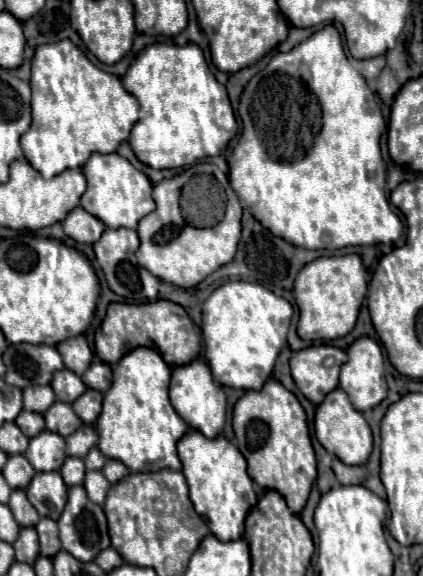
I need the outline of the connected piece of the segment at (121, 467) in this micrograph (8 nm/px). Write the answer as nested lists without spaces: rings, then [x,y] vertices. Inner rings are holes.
[[[108,459],[106,465],[102,467],[102,473],[104,473],[104,477],[106,477],[110,483],[116,483],[116,481],[120,481],[122,477],[128,475],[128,467],[126,467],[124,463],[116,461],[116,459]]]

